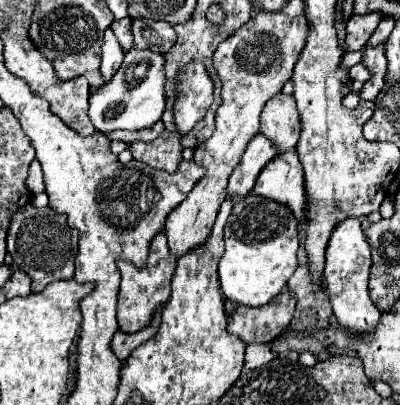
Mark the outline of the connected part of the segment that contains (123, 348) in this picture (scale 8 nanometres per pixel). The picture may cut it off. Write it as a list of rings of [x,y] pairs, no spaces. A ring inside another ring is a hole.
[[[159,308],[159,312],[155,312],[153,324],[151,324],[149,328],[145,328],[145,330],[137,332],[137,334],[123,334],[123,332],[117,332],[117,334],[113,336],[113,340],[111,340],[113,354],[115,354],[121,362],[125,362],[125,360],[131,356],[131,352],[133,352],[139,344],[143,344],[145,340],[149,340],[149,338],[157,332],[157,326],[159,326],[159,316],[161,316],[161,308]]]

